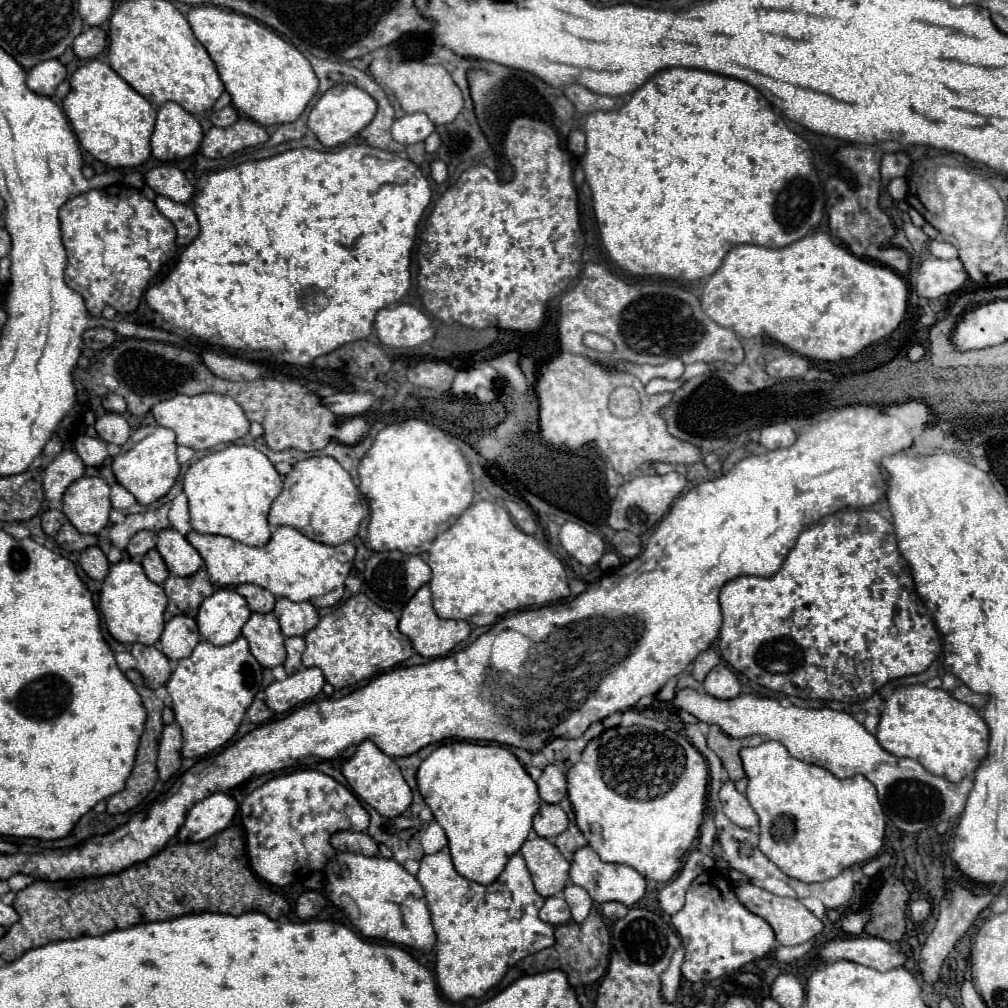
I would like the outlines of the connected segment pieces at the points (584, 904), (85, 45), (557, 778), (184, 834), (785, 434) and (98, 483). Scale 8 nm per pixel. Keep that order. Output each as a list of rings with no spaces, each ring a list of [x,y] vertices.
[[[568,884],[564,888],[564,900],[568,902],[570,910],[572,910],[572,920],[574,922],[584,922],[590,908],[592,908],[592,898],[590,894],[580,888],[580,886],[574,886],[574,884]]]
[[[88,28],[74,42],[78,58],[96,58],[106,48],[106,32],[102,28]]]
[[[550,764],[544,768],[540,780],[538,780],[540,798],[548,804],[558,804],[568,792],[566,792],[566,776],[560,772],[558,766]]]
[[[216,792],[196,802],[186,814],[186,822],[178,832],[178,840],[202,842],[222,832],[232,822],[236,810],[238,810],[236,800],[224,792]]]
[[[786,422],[766,426],[766,428],[762,430],[762,436],[760,436],[760,444],[766,446],[768,450],[788,448],[788,446],[792,446],[794,442],[796,442],[796,434],[794,434],[794,430],[790,428],[790,424],[786,424]]]
[[[82,476],[76,482],[72,482],[68,486],[68,490],[64,492],[64,508],[62,508],[62,512],[76,526],[76,530],[80,530],[82,534],[98,534],[108,524],[110,510],[112,510],[110,486],[98,476]]]

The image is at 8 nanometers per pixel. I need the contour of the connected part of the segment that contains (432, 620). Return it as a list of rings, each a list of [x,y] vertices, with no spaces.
[[[426,584],[404,606],[398,630],[410,638],[410,642],[414,644],[414,650],[418,654],[422,654],[424,658],[446,656],[456,644],[464,642],[470,636],[470,624],[468,622],[464,622],[464,620],[442,620],[442,618],[436,616],[432,605],[432,598],[430,598],[430,588]]]

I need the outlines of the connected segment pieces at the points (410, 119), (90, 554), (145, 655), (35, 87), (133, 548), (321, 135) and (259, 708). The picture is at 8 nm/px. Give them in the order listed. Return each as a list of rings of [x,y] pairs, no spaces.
[[[406,114],[392,124],[392,138],[404,146],[424,142],[432,132],[434,124],[426,114]]]
[[[90,546],[88,550],[80,552],[80,566],[82,570],[94,578],[94,580],[104,580],[108,574],[108,560],[104,556],[104,552],[98,546]]]
[[[132,644],[130,652],[138,662],[136,670],[144,676],[146,686],[156,690],[168,682],[168,678],[172,674],[170,660],[158,648],[144,646],[144,644]]]
[[[48,60],[40,62],[40,66],[34,66],[28,72],[28,88],[42,96],[54,96],[56,86],[66,78],[66,68],[60,60]]]
[[[140,530],[132,536],[126,552],[130,556],[138,556],[138,554],[146,554],[148,550],[152,550],[156,546],[156,534],[150,530]]]
[[[336,84],[328,92],[324,92],[324,96],[310,110],[308,128],[318,136],[318,140],[326,148],[334,148],[354,138],[362,128],[366,128],[374,118],[374,114],[376,114],[376,102],[368,92],[360,90],[354,84]]]
[[[256,698],[254,702],[252,702],[252,706],[248,708],[248,718],[250,718],[250,722],[254,722],[254,724],[262,724],[262,722],[268,722],[272,716],[274,716],[274,712],[270,712],[270,708],[264,704],[264,700],[262,698]]]

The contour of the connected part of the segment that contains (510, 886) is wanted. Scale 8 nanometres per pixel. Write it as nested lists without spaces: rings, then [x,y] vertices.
[[[448,848],[424,856],[420,860],[420,870],[416,878],[424,888],[428,908],[432,914],[434,932],[438,938],[435,963],[437,985],[443,996],[451,1002],[458,1003],[465,998],[483,997],[492,986],[496,986],[504,978],[508,968],[512,968],[518,960],[554,946],[554,926],[538,918],[538,912],[544,906],[544,898],[534,890],[532,876],[520,852],[508,860],[506,870],[498,876],[496,882],[488,886],[460,876],[452,864]]]

